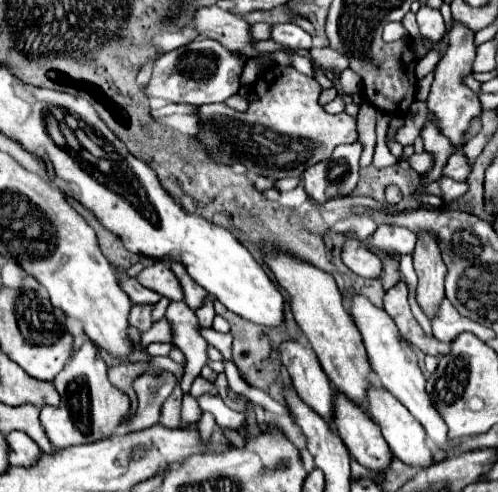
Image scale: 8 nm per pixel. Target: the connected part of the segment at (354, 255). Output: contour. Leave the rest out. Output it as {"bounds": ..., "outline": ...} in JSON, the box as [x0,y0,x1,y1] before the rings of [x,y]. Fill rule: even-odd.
{"bounds":[342,235,382,277],"outline":[[[346,235],[348,241],[342,247],[342,261],[356,273],[362,277],[378,277],[382,271],[382,263],[380,259],[368,249],[364,247],[354,235]]]}

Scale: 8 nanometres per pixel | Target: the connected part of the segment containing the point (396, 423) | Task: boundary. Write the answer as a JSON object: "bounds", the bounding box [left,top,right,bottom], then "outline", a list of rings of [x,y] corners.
{"bounds":[368,385,434,469],"outline":[[[372,385],[370,387],[370,393],[368,393],[368,411],[370,411],[372,419],[376,423],[380,423],[382,435],[384,435],[386,443],[390,445],[394,457],[398,457],[402,463],[406,463],[410,467],[416,467],[416,469],[426,469],[426,467],[430,467],[434,463],[432,451],[426,445],[426,431],[424,431],[424,427],[384,387],[380,387],[380,385]]]}

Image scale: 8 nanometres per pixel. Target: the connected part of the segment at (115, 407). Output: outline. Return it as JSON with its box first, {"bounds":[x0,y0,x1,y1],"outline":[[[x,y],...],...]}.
{"bounds":[40,341,130,449],"outline":[[[84,341],[84,345],[72,355],[72,359],[64,365],[60,375],[52,381],[62,401],[60,407],[42,407],[40,421],[46,429],[50,443],[56,449],[66,449],[70,445],[84,445],[108,439],[116,433],[120,423],[126,419],[130,401],[118,391],[106,375],[106,363],[100,357],[98,347],[92,341]]]}

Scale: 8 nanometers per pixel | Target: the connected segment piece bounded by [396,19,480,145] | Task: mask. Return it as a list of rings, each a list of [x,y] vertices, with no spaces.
[[[452,19],[452,25],[450,29],[444,33],[444,37],[432,45],[434,51],[440,51],[442,53],[442,59],[440,59],[440,65],[436,65],[436,71],[434,71],[434,83],[432,83],[432,91],[430,91],[430,97],[428,101],[416,101],[412,105],[412,113],[408,113],[408,119],[406,123],[402,125],[402,129],[398,129],[396,133],[396,141],[400,145],[412,145],[412,141],[416,139],[416,135],[420,133],[424,121],[430,119],[428,113],[434,113],[438,117],[438,127],[442,129],[442,133],[454,143],[458,145],[462,141],[462,135],[464,131],[468,129],[468,123],[472,117],[476,117],[480,113],[480,99],[474,91],[470,91],[466,85],[464,85],[464,77],[466,75],[472,75],[472,63],[476,59],[476,43],[474,43],[474,31],[468,29],[464,23]]]

